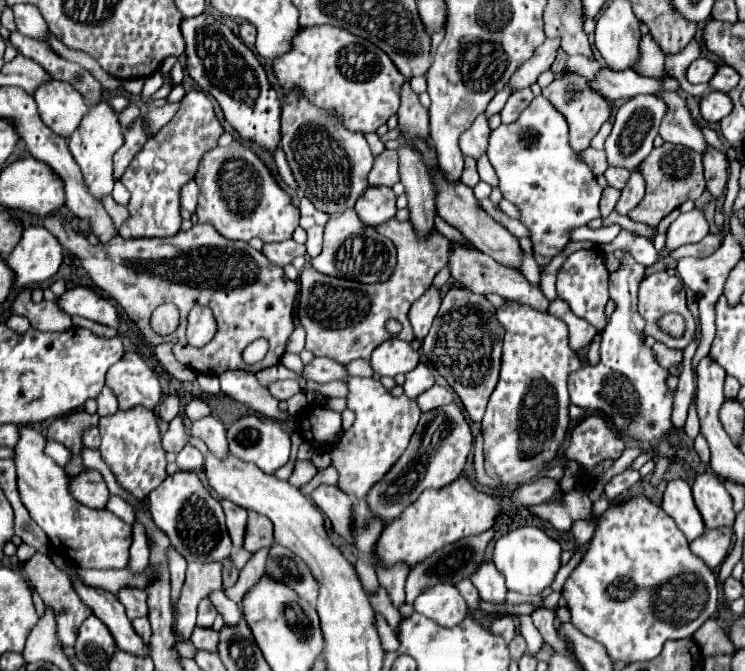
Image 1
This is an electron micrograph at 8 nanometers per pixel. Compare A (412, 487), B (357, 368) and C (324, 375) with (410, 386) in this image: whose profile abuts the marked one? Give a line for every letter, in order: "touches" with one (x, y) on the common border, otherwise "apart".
A: apart
B: apart
C: touches (409, 398)

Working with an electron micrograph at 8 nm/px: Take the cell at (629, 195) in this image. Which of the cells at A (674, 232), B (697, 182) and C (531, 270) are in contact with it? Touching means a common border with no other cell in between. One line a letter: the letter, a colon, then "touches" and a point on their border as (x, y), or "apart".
A: apart
B: touches (644, 190)
C: apart

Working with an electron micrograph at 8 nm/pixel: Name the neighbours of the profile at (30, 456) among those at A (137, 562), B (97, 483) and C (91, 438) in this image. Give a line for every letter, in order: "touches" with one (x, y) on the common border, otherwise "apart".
A: touches (130, 546)
B: touches (80, 502)
C: apart

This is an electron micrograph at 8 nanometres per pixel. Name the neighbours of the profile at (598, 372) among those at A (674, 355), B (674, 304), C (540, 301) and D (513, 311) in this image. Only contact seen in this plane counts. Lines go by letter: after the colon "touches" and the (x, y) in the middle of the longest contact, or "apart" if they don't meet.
A: touches (657, 359)
B: touches (637, 306)
C: apart
D: touches (567, 383)

